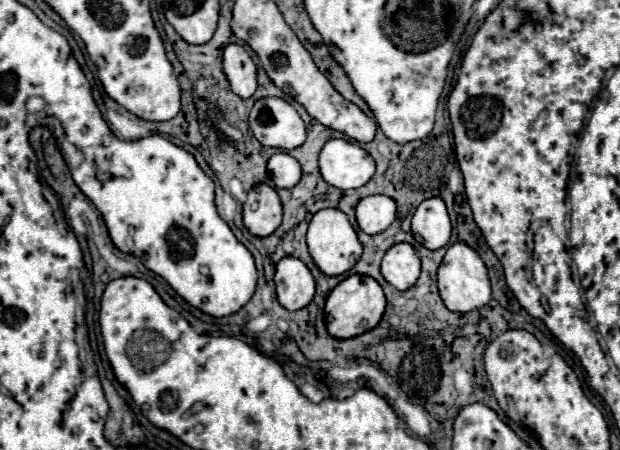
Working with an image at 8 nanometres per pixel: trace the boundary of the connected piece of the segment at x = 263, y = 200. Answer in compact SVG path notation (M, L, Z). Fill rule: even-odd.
M257 184L247 194L243 204L243 224L259 238L271 236L281 224L281 200L267 184Z

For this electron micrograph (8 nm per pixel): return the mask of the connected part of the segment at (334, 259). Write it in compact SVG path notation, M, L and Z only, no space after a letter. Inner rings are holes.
M335 208L321 210L311 218L309 230L307 230L307 248L309 248L309 254L315 262L315 266L321 272L325 272L327 276L339 276L339 274L345 274L347 270L351 270L355 266L355 262L361 258L361 250L363 250L347 216Z

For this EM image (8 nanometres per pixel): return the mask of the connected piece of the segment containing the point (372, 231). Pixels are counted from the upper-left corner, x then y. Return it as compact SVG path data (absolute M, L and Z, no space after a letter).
M381 194L365 196L357 204L357 224L369 236L375 236L385 228L389 228L395 216L397 216L397 206L389 196Z

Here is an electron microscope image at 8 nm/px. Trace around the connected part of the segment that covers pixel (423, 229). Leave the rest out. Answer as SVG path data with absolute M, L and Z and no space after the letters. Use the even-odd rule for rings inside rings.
M441 198L423 200L411 218L411 230L429 250L445 246L451 238L451 222L445 202Z

